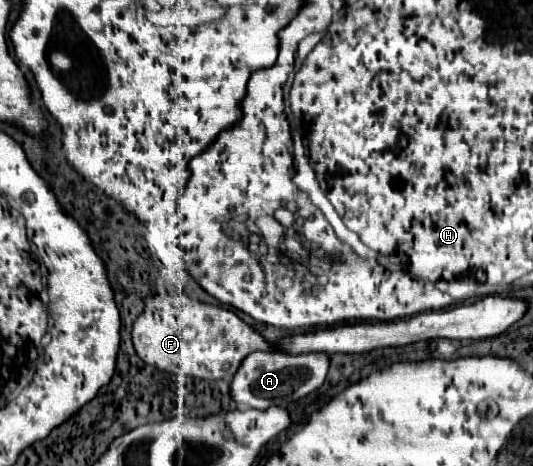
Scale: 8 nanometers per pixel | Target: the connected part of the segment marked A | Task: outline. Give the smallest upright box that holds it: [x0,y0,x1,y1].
[231,351,329,409]

